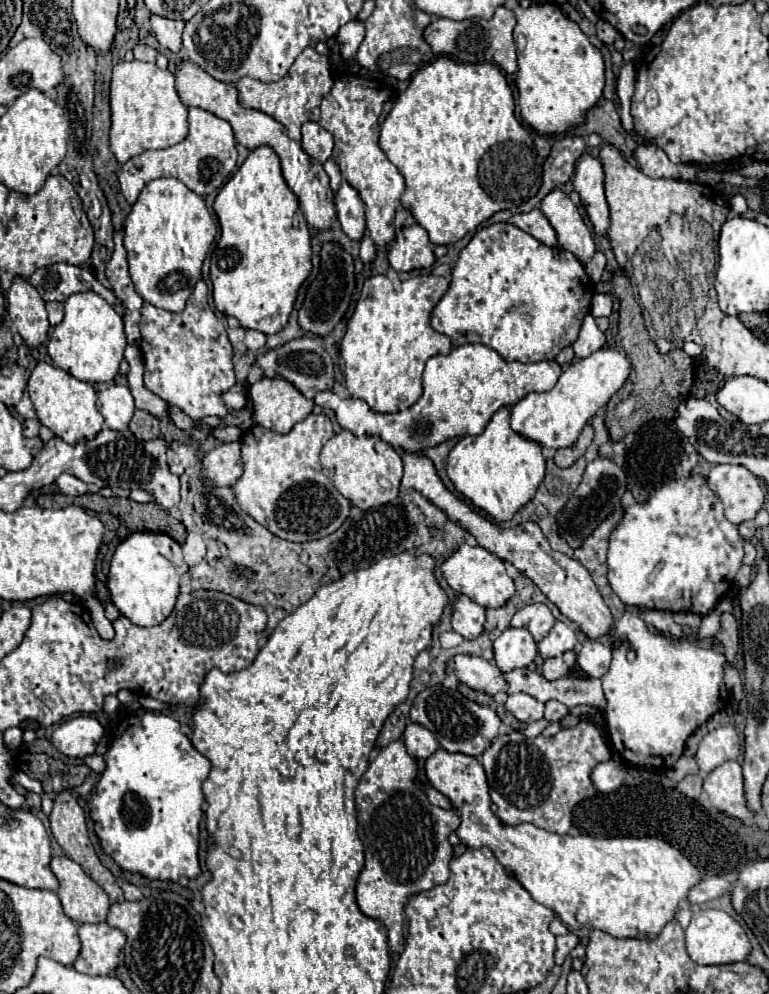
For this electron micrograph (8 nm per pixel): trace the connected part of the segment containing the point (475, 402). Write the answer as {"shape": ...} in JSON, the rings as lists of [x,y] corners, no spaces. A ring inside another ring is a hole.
{"shape":[[[461,345],[447,355],[429,357],[423,371],[423,395],[415,405],[399,413],[375,413],[363,399],[341,399],[333,391],[315,395],[319,407],[329,407],[337,415],[337,423],[357,437],[379,437],[397,451],[423,453],[453,437],[479,435],[493,413],[501,407],[515,405],[533,391],[549,391],[557,383],[561,367],[555,361],[519,363],[505,361],[499,353],[485,345]]]}

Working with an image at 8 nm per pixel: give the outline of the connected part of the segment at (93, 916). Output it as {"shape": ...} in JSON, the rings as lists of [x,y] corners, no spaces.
{"shape":[[[51,857],[51,871],[59,881],[63,911],[75,923],[103,923],[109,911],[107,893],[69,857]]]}

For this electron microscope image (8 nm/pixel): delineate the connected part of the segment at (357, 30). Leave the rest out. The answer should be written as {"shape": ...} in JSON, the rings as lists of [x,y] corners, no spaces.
{"shape":[[[351,21],[351,23],[347,23],[347,25],[343,25],[343,27],[339,29],[339,33],[337,33],[337,43],[339,43],[341,57],[343,57],[345,61],[351,59],[351,57],[357,53],[363,37],[365,37],[365,27],[363,27],[361,21]]]}

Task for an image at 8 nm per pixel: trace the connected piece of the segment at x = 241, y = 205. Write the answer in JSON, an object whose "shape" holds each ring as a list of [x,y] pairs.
{"shape":[[[267,145],[253,149],[241,169],[219,191],[213,210],[221,225],[221,239],[211,253],[211,283],[217,311],[237,317],[245,329],[257,329],[265,335],[281,331],[287,325],[301,283],[311,273],[311,234],[295,193],[281,175],[277,153]]]}

